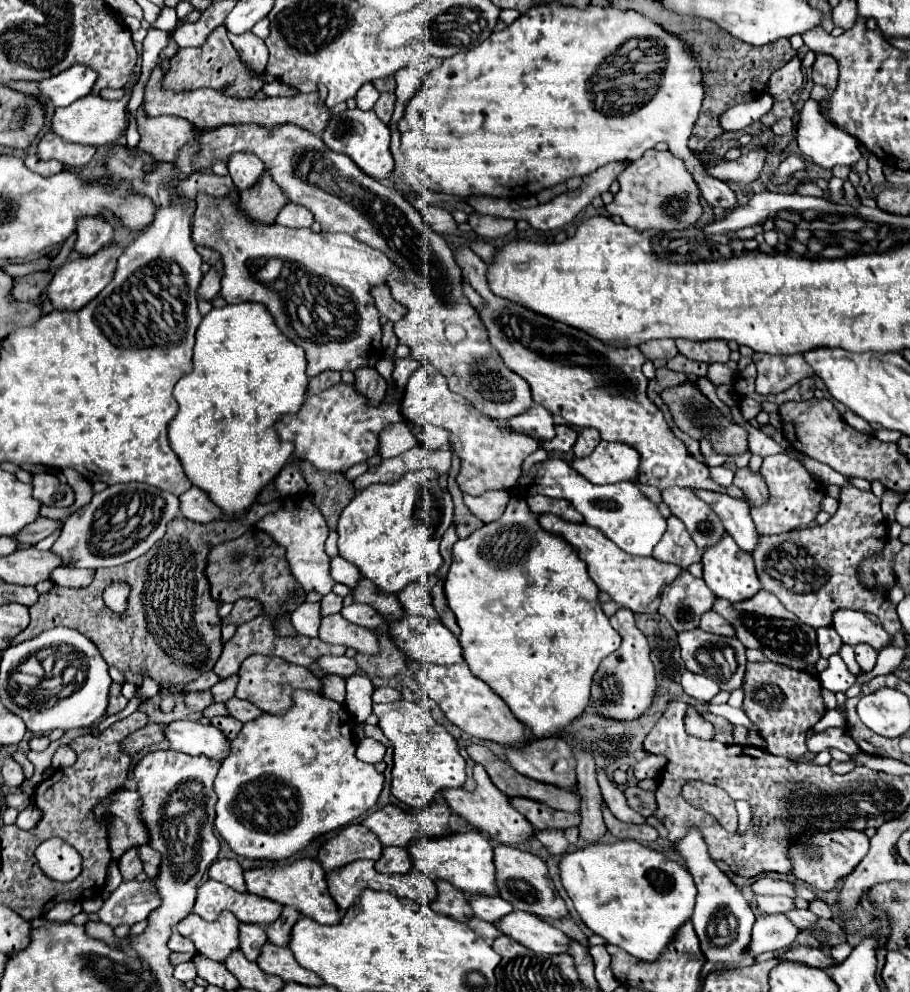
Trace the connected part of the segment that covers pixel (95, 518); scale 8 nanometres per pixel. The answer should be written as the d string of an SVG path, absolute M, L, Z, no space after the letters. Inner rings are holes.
M120 483L110 485L100 493L94 493L92 501L74 511L62 527L52 551L58 553L64 565L78 565L86 569L116 567L144 555L166 533L170 519L178 515L178 497L160 491L146 483ZM120 507L126 507L126 521L140 509L140 525L126 527L126 521L114 521Z

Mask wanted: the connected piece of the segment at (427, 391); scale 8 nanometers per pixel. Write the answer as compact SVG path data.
M420 365L408 379L400 407L404 421L450 431L450 451L460 457L460 471L456 481L460 491L468 495L482 495L492 489L512 489L522 473L524 459L540 447L540 441L534 441L534 437L526 437L524 433L510 433L510 429L502 429L496 419L486 415L482 417L482 413L478 413L470 401L448 389L444 375L438 373L432 365Z

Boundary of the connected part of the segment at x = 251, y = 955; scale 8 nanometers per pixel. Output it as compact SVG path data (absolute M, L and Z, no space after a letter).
M240 925L240 951L250 959L256 961L260 947L266 943L266 933L260 925Z

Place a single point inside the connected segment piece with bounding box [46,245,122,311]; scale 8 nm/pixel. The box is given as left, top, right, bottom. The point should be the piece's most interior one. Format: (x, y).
(74, 284)

